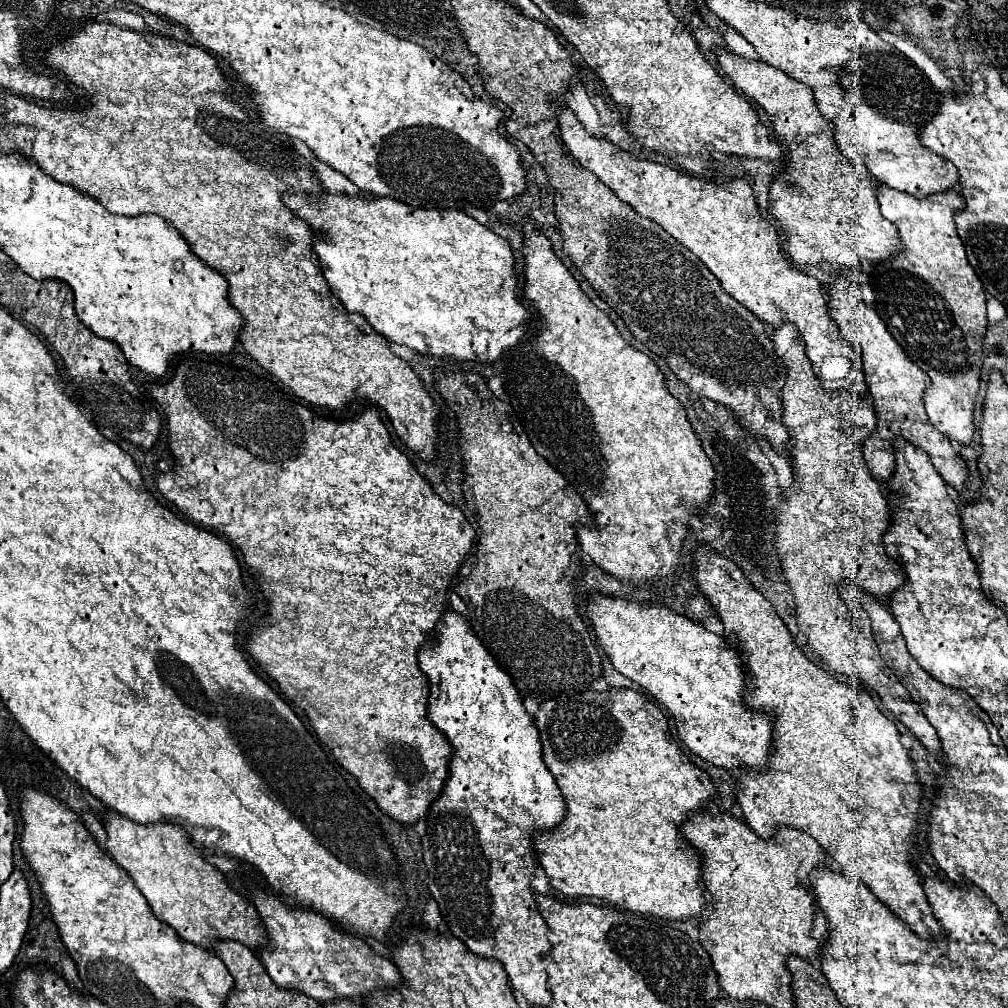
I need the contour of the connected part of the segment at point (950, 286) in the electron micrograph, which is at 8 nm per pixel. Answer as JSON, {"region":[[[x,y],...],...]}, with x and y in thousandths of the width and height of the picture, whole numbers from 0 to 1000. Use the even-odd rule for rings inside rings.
{"region":[[[870,184],[870,197],[878,217],[886,219],[892,227],[892,237],[896,249],[880,259],[874,259],[864,269],[864,283],[868,285],[868,309],[874,318],[880,322],[886,336],[896,344],[896,348],[914,364],[920,366],[924,380],[916,390],[916,402],[922,412],[922,418],[938,430],[941,436],[951,439],[961,439],[965,434],[965,406],[967,392],[971,386],[971,368],[975,360],[975,334],[979,328],[979,307],[977,307],[977,289],[971,275],[963,267],[957,245],[949,233],[945,213],[955,209],[953,191],[939,188],[922,195],[906,195],[884,188],[882,184]]]}

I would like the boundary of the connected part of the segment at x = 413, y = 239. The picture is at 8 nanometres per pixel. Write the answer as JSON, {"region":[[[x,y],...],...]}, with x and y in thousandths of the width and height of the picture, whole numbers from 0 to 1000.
{"region":[[[281,191],[281,201],[293,209],[301,219],[307,221],[307,225],[313,229],[311,249],[316,257],[318,271],[326,281],[328,291],[342,303],[346,311],[358,311],[366,322],[378,330],[382,336],[404,342],[416,350],[428,350],[432,354],[449,354],[455,358],[493,358],[499,348],[503,348],[507,342],[513,342],[521,334],[521,324],[527,320],[527,311],[519,305],[515,295],[511,293],[511,271],[509,271],[509,253],[505,247],[505,241],[485,229],[481,223],[473,221],[465,213],[453,209],[453,207],[410,207],[408,203],[402,203],[398,199],[390,199],[388,195],[368,195],[368,193],[330,193],[330,191]]]}

